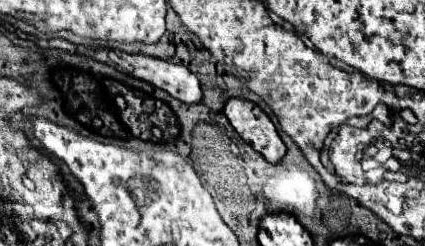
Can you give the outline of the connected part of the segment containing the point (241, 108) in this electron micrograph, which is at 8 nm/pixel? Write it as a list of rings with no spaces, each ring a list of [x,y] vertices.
[[[229,98],[223,112],[235,132],[269,162],[275,164],[285,156],[285,144],[279,138],[271,118],[255,102]]]

